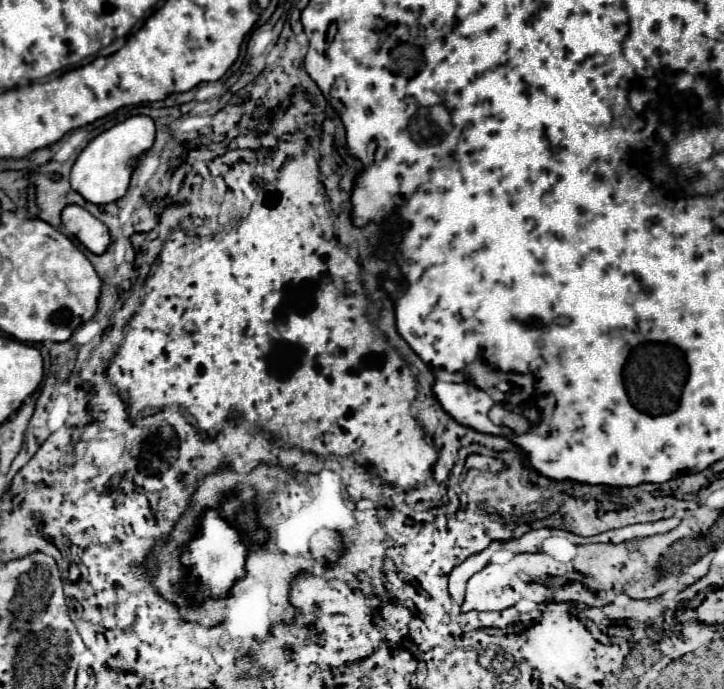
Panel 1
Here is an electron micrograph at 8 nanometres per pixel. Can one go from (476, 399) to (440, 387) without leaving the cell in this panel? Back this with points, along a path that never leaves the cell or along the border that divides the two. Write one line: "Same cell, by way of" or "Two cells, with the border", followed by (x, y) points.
Same cell, by way of (460, 406)

